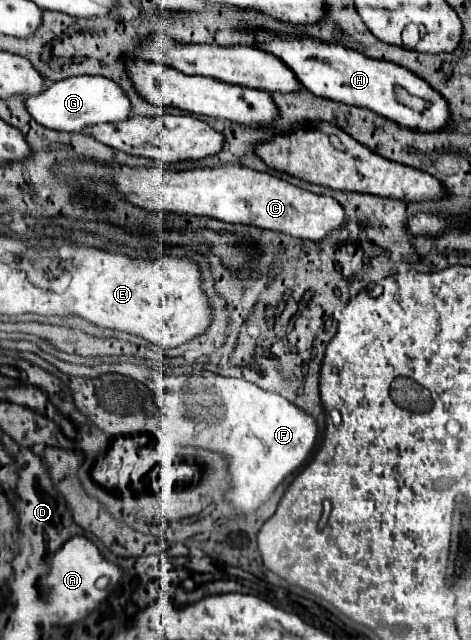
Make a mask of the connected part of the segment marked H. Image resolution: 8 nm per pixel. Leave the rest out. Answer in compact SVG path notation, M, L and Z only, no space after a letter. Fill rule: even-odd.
M263 31L257 33L257 47L277 55L283 63L287 63L295 71L297 79L317 97L369 109L415 133L433 133L433 131L449 129L455 123L451 117L449 103L443 99L443 95L439 95L439 91L435 91L427 81L423 81L419 75L413 75L401 65L371 59L353 49L333 45L333 43L319 43L307 37L273 37ZM395 85L403 87L409 95L429 101L431 105L423 113L413 111L411 107L397 101Z

